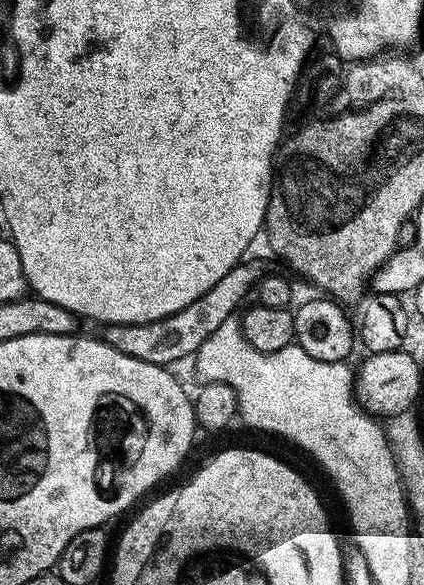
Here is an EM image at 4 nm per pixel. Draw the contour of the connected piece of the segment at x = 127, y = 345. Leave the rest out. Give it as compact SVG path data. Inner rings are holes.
M242 260L238 262L211 292L203 292L199 300L192 304L187 304L187 308L179 308L171 316L163 316L163 320L151 320L147 324L111 324L110 326L102 325L99 331L99 337L102 342L111 344L119 352L127 356L135 356L135 360L147 360L156 366L166 368L172 367L175 360L183 360L183 356L196 355L197 349L223 324L223 320L234 317L238 313L237 305L245 297L252 295L257 289L257 283L265 277L267 270L257 262Z

